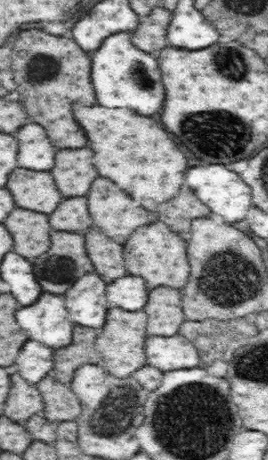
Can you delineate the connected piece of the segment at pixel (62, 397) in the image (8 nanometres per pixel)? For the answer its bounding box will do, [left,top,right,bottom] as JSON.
[35,374,82,423]

